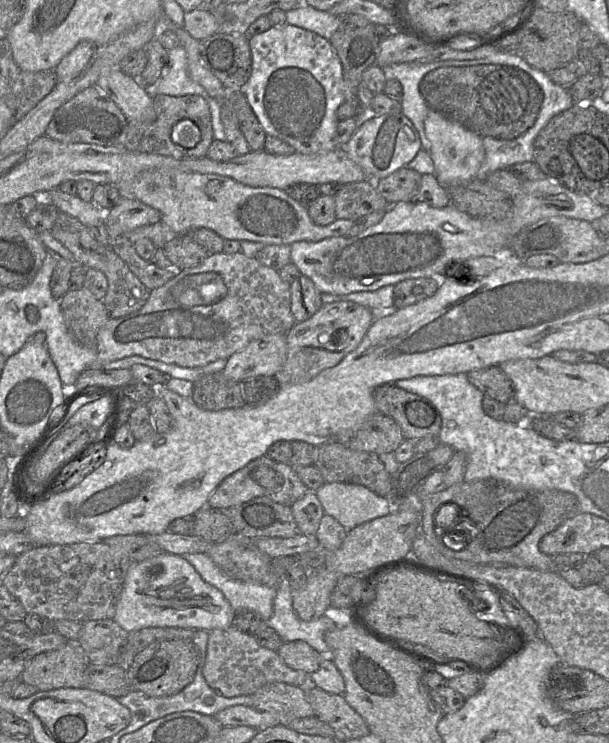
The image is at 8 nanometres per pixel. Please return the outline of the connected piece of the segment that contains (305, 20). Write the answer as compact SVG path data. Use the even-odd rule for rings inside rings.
M306 4L287 11L286 20L290 25L309 30L328 40L339 25L339 17L331 11L320 11Z

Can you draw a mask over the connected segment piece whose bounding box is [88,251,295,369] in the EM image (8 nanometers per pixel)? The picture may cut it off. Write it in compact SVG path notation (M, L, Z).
M222 251L209 254L198 266L179 271L163 286L153 289L146 304L138 311L109 319L98 332L97 358L88 369L103 369L106 363L133 355L181 367L202 367L219 359L228 359L255 339L287 334L294 325L290 284L280 278L278 271L240 251L235 254Z

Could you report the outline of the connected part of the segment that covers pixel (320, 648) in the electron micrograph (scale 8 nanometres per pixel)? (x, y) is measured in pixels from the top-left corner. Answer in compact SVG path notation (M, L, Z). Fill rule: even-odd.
M282 577L274 600L273 614L267 620L267 625L276 630L284 643L302 640L321 655L328 656L330 648L325 641L325 634L349 623L344 617L345 613L327 611L316 620L301 620L293 608L293 597L288 579Z

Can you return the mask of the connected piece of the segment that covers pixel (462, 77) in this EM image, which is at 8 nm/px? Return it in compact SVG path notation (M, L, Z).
M448 66L428 72L419 83L419 91L430 110L482 137L511 140L531 129L543 105L543 95L537 93L533 82L530 74L514 66Z

